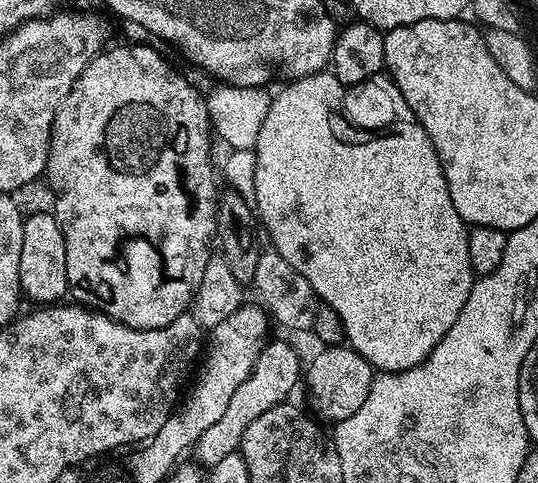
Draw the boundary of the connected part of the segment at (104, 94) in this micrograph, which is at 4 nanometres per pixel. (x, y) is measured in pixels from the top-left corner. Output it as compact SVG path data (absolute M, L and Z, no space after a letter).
M124 44L121 48L101 51L82 70L74 82L70 94L58 106L58 114L52 127L52 141L48 144L48 167L46 181L56 195L54 215L66 242L66 278L70 296L75 303L100 312L120 324L131 328L164 328L170 322L189 311L196 299L196 291L206 271L206 262L210 258L208 247L213 247L217 235L216 213L218 211L218 191L216 176L212 173L212 140L205 104L205 97L196 93L196 88L180 72L168 65L168 60L160 56L156 48L148 44Z

